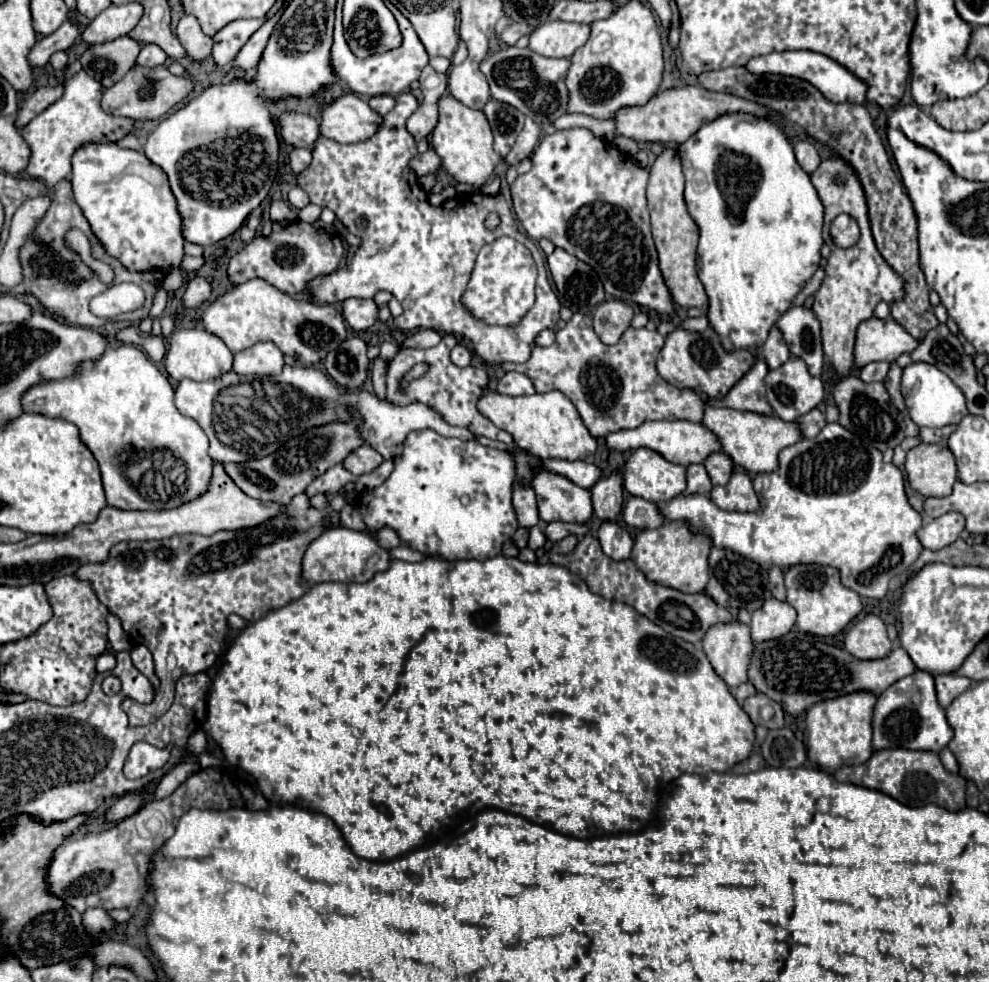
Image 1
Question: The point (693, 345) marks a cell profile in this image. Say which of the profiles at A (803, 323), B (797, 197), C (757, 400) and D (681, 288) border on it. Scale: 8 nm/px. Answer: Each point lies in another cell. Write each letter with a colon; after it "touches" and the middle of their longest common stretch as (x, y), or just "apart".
A: apart
B: touches (724, 347)
C: touches (735, 384)
D: apart

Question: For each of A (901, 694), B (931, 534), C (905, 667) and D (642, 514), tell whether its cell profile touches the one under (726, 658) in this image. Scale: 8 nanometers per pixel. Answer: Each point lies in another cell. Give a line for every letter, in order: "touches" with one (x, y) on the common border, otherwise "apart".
A: apart
B: apart
C: touches (749, 662)
D: apart

